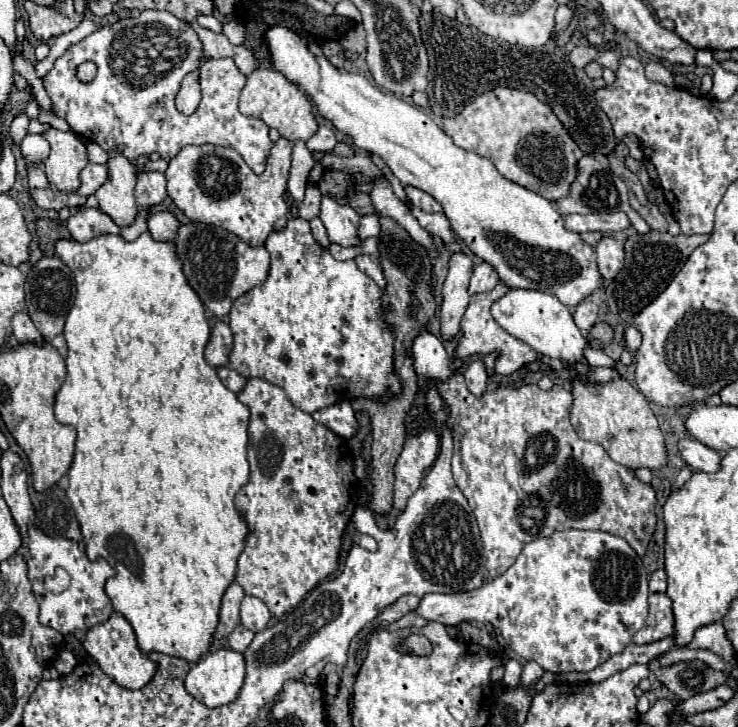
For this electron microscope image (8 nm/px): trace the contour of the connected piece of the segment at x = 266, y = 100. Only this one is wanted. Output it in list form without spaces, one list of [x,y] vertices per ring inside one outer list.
[[[257,67],[247,77],[239,99],[239,111],[247,117],[257,117],[265,121],[269,127],[275,127],[281,133],[281,137],[289,141],[307,141],[317,131],[317,121],[309,97],[303,91],[299,91],[293,83],[289,83],[281,73],[265,67]]]

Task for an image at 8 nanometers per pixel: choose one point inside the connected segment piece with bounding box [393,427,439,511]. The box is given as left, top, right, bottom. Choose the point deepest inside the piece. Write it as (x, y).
(421, 449)

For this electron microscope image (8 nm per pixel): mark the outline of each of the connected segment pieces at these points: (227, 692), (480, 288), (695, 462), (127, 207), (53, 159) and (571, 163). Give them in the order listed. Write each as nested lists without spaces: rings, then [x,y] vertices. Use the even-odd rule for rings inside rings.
[[[217,649],[201,657],[197,663],[191,665],[191,671],[185,677],[185,689],[207,707],[221,707],[229,705],[237,699],[241,685],[245,681],[245,657],[233,649]]]
[[[479,263],[479,265],[473,269],[471,279],[469,279],[469,295],[495,289],[497,283],[499,283],[499,277],[497,277],[497,273],[493,271],[493,267],[487,265],[487,263]]]
[[[681,439],[677,443],[677,451],[679,457],[695,471],[705,471],[705,473],[713,473],[719,469],[719,461],[721,455],[709,447],[705,447],[703,443],[695,441],[695,439]]]
[[[111,149],[107,169],[109,177],[101,189],[97,189],[95,197],[99,199],[101,211],[105,211],[119,227],[133,223],[137,215],[137,203],[133,197],[135,187],[135,167],[129,159],[119,151]]]
[[[53,127],[45,129],[41,135],[51,145],[51,153],[43,161],[49,183],[59,191],[75,191],[79,187],[79,171],[89,163],[85,143],[75,133]]]
[[[497,87],[479,95],[459,115],[445,119],[443,131],[457,147],[493,161],[505,179],[527,187],[549,201],[569,195],[571,183],[577,179],[577,161],[585,155],[573,137],[565,133],[565,127],[557,121],[553,109],[523,89]]]

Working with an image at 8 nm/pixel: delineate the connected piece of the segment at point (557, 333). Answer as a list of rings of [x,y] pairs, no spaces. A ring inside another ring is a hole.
[[[509,289],[499,301],[491,305],[493,319],[513,337],[525,341],[531,349],[541,355],[563,359],[563,361],[585,361],[583,347],[587,347],[587,339],[581,335],[569,309],[551,293],[527,291],[527,289]]]

